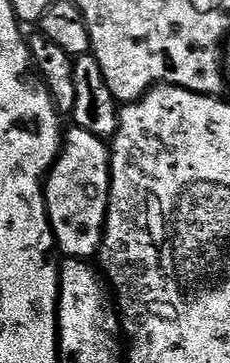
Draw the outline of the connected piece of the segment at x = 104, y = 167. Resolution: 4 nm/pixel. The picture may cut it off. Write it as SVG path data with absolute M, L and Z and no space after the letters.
M70 126L64 132L61 152L44 185L49 224L62 256L89 261L101 250L109 208L109 153L106 140L87 133L87 129Z

